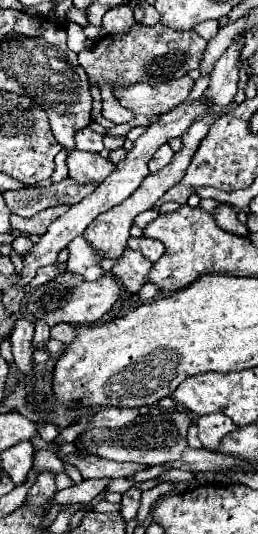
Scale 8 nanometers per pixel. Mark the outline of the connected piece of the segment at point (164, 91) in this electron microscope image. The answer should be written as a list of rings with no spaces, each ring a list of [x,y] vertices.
[[[184,75],[180,79],[172,79],[168,83],[150,87],[146,83],[134,83],[126,89],[118,89],[114,97],[120,101],[122,107],[130,109],[132,113],[142,115],[164,115],[172,111],[176,105],[184,103],[194,87],[194,81]]]

